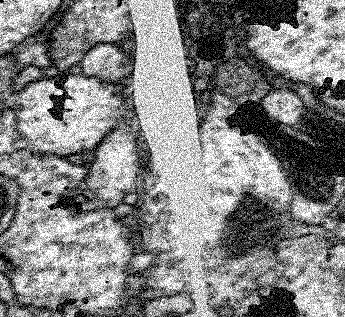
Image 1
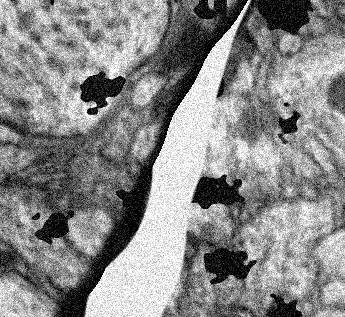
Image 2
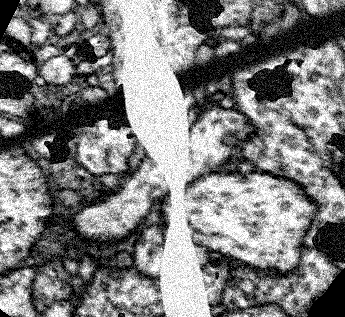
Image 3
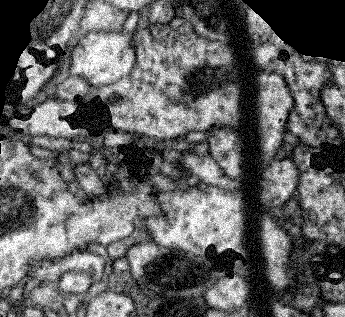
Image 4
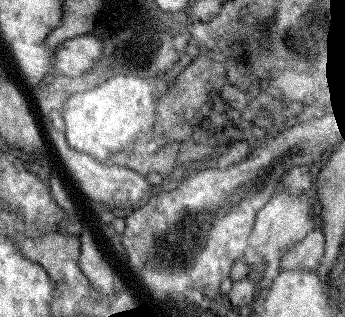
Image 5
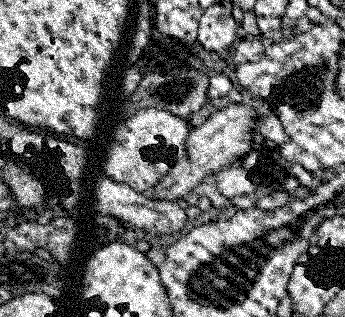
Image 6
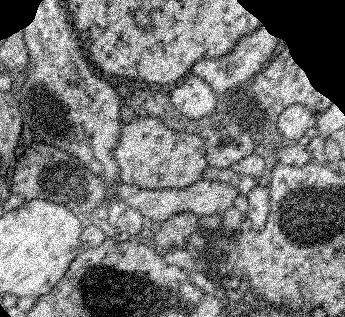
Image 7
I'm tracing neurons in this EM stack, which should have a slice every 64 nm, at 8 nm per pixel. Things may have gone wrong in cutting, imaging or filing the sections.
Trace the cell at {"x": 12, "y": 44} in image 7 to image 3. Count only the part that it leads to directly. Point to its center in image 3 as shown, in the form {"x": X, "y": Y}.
{"x": 55, "y": 281}

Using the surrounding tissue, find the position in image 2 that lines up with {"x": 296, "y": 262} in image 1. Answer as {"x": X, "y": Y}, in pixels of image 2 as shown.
{"x": 289, "y": 80}

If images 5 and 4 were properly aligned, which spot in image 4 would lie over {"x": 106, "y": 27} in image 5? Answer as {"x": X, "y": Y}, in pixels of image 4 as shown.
{"x": 192, "y": 305}

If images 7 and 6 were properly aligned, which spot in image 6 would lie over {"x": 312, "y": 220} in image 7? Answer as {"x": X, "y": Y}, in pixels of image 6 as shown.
{"x": 310, "y": 87}

